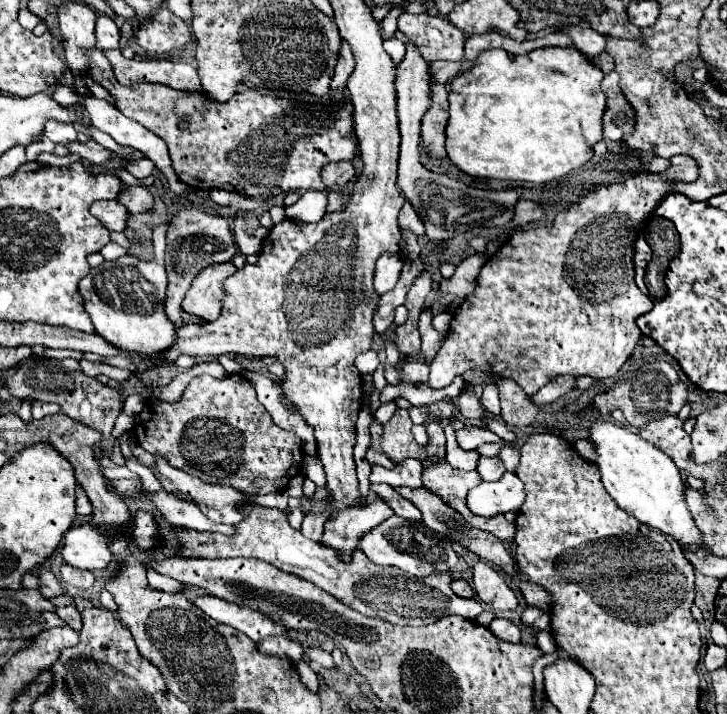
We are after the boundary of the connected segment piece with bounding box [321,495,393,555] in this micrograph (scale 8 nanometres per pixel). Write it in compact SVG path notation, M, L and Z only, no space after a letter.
M375 495L373 501L359 503L359 507L341 507L327 519L321 543L339 549L343 555L349 555L361 535L391 515L393 511L387 507L387 503L383 503L383 499L379 499L379 495Z

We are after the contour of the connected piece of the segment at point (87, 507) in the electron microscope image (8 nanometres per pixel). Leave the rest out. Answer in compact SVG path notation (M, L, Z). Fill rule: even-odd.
M81 487L75 489L75 495L77 495L77 515L91 515L91 503L87 495L83 495Z

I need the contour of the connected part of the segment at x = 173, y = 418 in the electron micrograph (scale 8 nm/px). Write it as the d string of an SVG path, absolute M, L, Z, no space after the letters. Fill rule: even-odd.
M237 373L223 379L195 377L175 403L147 401L135 417L133 431L145 451L167 455L171 467L187 471L205 483L235 487L251 495L283 491L289 479L299 475L303 463L299 437L271 421L253 385Z

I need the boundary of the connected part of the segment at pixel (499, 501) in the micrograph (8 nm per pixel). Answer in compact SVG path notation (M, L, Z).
M505 471L501 479L491 483L485 481L471 489L467 495L467 507L471 507L475 515L493 517L497 513L507 511L517 513L519 507L523 505L523 499L525 499L523 481L515 473Z

